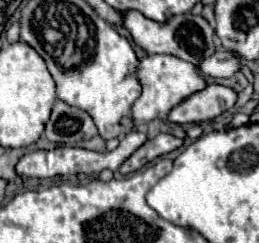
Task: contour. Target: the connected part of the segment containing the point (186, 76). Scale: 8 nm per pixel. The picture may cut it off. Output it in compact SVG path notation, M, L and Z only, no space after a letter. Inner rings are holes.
M146 55L146 57L142 57L136 67L136 77L142 85L142 93L132 103L132 119L134 121L152 121L156 117L164 121L168 111L174 105L178 105L188 95L204 89L204 85L206 85L206 81L198 73L196 65L182 61L174 55Z

